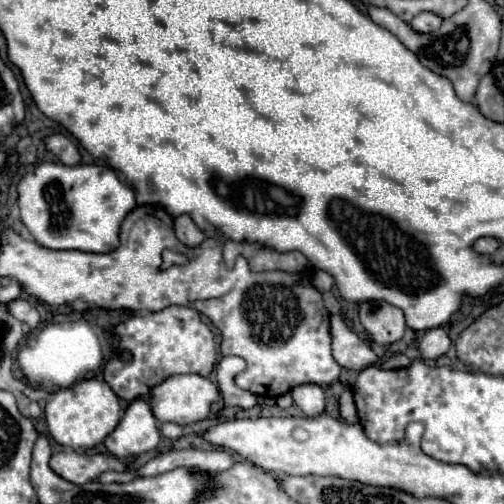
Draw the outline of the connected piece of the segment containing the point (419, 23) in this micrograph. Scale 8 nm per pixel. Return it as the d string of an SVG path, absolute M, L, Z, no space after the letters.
M419 13L411 19L409 23L417 33L433 33L435 29L441 27L441 19L433 13Z

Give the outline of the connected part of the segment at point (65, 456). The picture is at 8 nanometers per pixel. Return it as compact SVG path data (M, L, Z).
M65 449L51 455L51 469L67 481L83 485L87 481L93 481L95 475L101 475L105 471L125 471L125 465L113 455L103 453L85 455L73 449Z

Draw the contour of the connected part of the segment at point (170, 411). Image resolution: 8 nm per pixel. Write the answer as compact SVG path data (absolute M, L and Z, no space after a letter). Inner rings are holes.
M169 375L165 381L151 389L151 411L161 423L171 421L177 425L189 425L207 419L211 403L217 401L217 397L217 385L213 385L209 379L201 375Z

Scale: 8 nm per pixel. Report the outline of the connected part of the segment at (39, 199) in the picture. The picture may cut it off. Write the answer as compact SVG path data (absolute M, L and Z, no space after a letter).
M41 163L21 177L17 195L21 221L39 245L87 253L109 253L117 249L119 227L125 215L137 205L135 193L105 165L67 167L63 163Z

